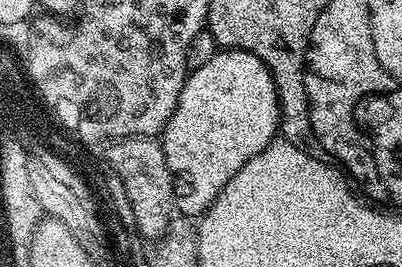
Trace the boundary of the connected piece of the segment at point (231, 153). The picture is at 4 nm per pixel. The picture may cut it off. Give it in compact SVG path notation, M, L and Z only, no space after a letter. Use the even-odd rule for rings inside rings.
M244 49L216 51L205 67L187 74L177 107L163 128L161 144L171 172L174 208L188 219L198 219L217 195L281 129L279 96L271 72Z

